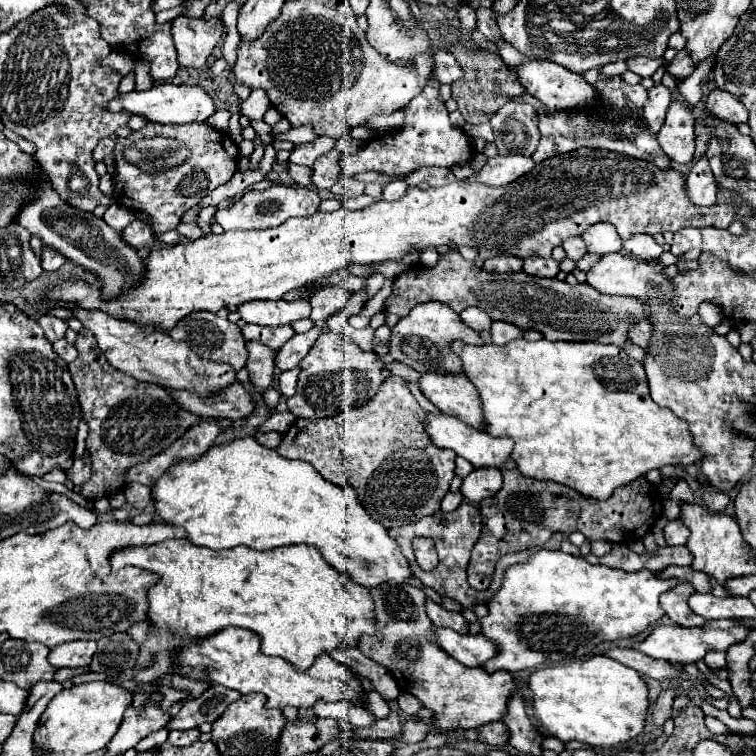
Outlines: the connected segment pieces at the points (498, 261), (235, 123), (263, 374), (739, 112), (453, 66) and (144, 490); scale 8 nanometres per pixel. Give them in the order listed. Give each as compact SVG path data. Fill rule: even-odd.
M499 254L495 258L485 260L483 268L487 272L497 272L497 274L501 274L501 272L521 272L523 260L521 258L515 258L511 254Z
M233 113L229 120L228 126L228 134L233 138L233 141L236 144L239 144L241 140L243 140L243 136L241 134L241 126L239 124L240 115L237 113Z
M247 342L249 358L247 358L247 370L249 370L249 380L251 386L259 396L265 394L267 388L273 384L273 356L275 352L269 346L263 346L261 342Z
M715 88L707 98L707 110L711 110L711 114L727 122L735 122L735 124L747 122L747 108L727 90Z
M443 48L435 52L435 72L433 78L441 84L453 84L459 78L463 78L463 68L455 60L451 52L445 52Z
M131 482L125 488L125 498L135 508L145 508L151 502L151 488L143 486L143 484L137 484L137 482Z

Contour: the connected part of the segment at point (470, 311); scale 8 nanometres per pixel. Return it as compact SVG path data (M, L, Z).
M475 306L463 310L459 316L461 316L461 320L463 320L469 328L473 328L473 330L477 330L477 332L489 330L489 326L491 326L491 318L489 318L483 310L479 310L479 308L475 308Z

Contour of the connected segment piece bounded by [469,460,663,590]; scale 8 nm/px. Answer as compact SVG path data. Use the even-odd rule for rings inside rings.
M509 460L507 464L501 466L501 474L503 474L503 488L495 496L485 498L479 504L479 510L481 510L481 516L483 516L483 534L481 534L479 542L475 544L475 548L473 548L471 562L469 562L469 580L471 580L471 586L477 588L477 590L489 588L495 562L503 554L533 548L533 546L541 546L555 532L561 532L561 534L583 532L587 536L587 540L607 540L607 542L613 542L613 544L631 544L635 540L641 540L651 530L651 526L657 522L657 518L661 518L661 514L663 514L663 496L661 496L661 492L657 494L657 490L647 482L645 476L641 476L635 482L615 490L611 494L611 498L607 498L607 500L593 500L593 498L585 498L583 494L571 490L569 486L527 478L517 470L516 463L513 460Z

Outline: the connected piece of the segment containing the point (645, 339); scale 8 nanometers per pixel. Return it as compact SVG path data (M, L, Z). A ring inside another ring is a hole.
M635 320L635 326L629 330L629 338L633 340L633 344L647 348L649 340L651 340L651 324L649 320Z

